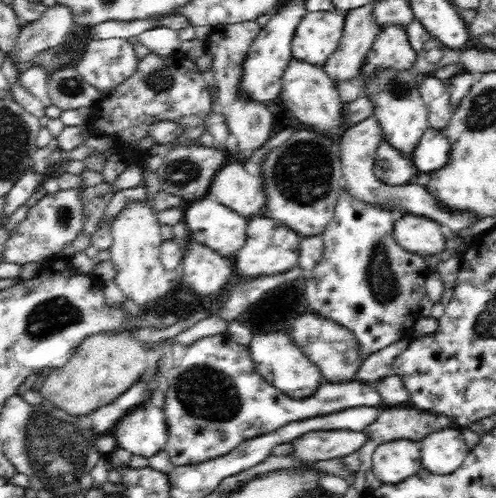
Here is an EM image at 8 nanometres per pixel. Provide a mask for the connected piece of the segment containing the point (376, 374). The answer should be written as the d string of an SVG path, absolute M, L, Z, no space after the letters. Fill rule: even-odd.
M410 338L402 339L368 355L368 358L363 359L358 372L356 372L356 379L374 384L376 381L386 378L392 373L392 362L408 348L409 343Z

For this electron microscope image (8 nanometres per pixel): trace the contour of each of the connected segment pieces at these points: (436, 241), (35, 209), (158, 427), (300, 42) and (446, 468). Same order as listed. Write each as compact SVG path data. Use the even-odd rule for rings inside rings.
M411 213L397 218L394 224L394 237L402 248L423 258L438 256L446 248L446 238L435 220Z
M60 189L54 194L47 194L29 209L26 218L16 226L5 242L2 260L23 265L36 262L43 264L61 256L61 250L82 231L81 190Z
M150 401L121 418L112 431L118 446L144 458L162 451L169 437L163 407L152 406Z
M342 10L306 12L300 19L300 24L298 24L292 38L291 53L294 60L323 69L328 63L330 55L338 49L338 44L343 34L345 18L346 14Z
M457 427L432 432L420 441L422 468L434 475L450 475L458 470L470 451Z

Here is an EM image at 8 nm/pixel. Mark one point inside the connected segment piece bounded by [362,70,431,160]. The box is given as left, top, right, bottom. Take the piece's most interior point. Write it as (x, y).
(403, 115)

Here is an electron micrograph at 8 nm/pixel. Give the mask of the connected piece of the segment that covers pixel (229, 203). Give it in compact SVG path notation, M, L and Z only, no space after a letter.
M237 158L226 160L214 176L209 194L218 204L248 220L264 214L266 193L261 175L246 174L242 163Z

